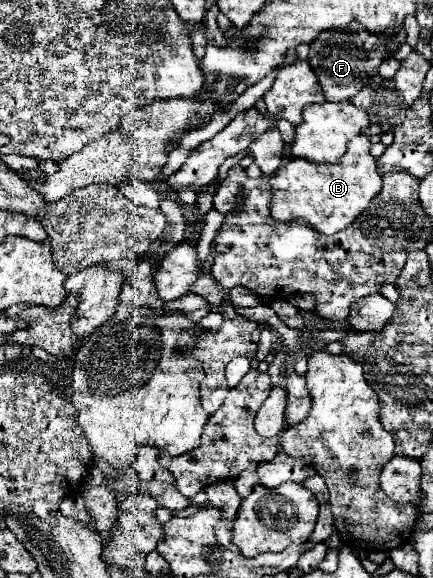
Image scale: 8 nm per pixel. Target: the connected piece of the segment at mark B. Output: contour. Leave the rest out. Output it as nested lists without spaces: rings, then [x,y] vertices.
[[[361,134],[349,144],[345,160],[337,164],[313,164],[301,158],[289,160],[269,180],[273,192],[269,210],[273,220],[303,220],[327,236],[347,228],[359,216],[359,212],[369,208],[373,196],[381,192],[381,176],[375,168],[375,158],[369,154],[369,148],[369,136]]]

